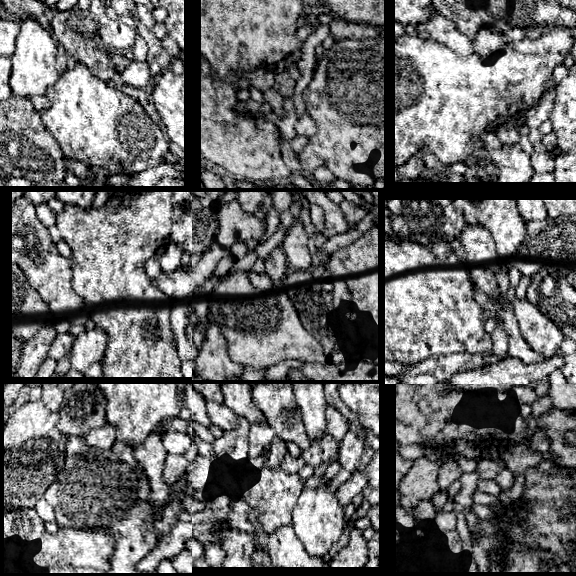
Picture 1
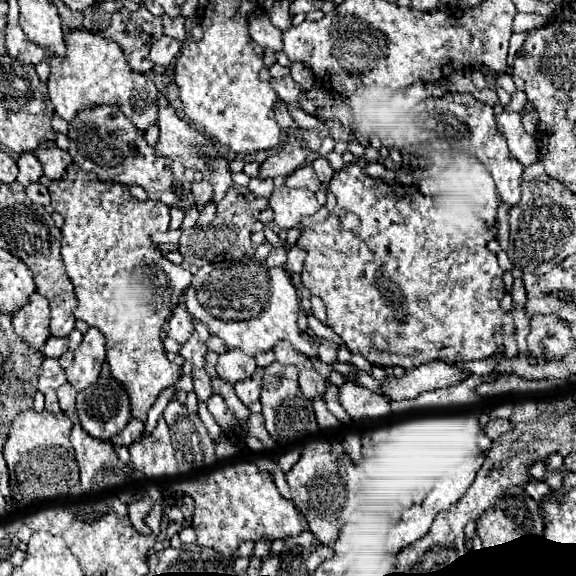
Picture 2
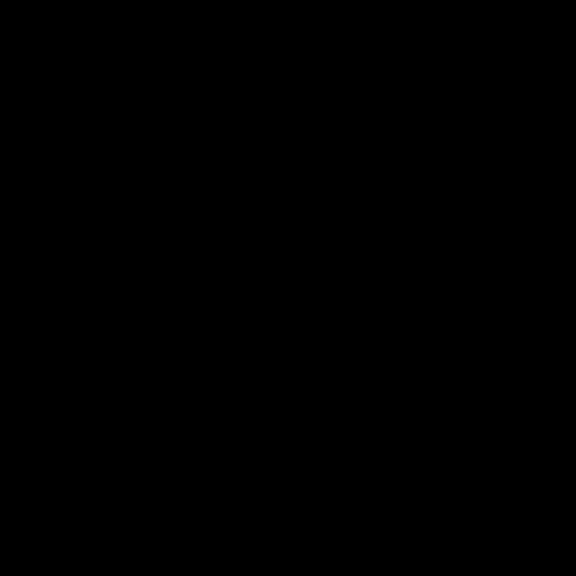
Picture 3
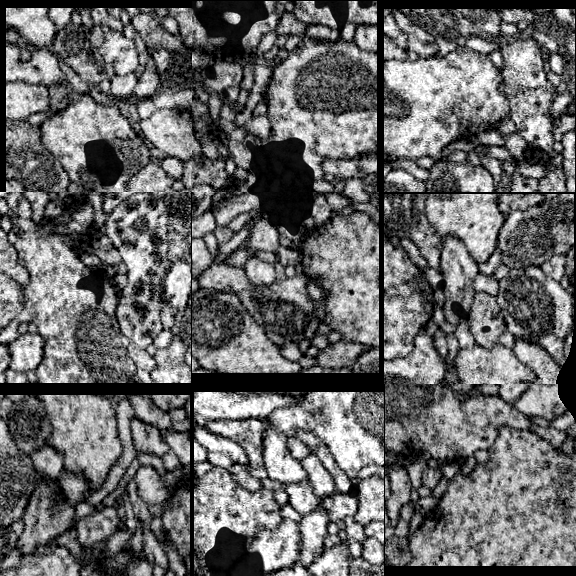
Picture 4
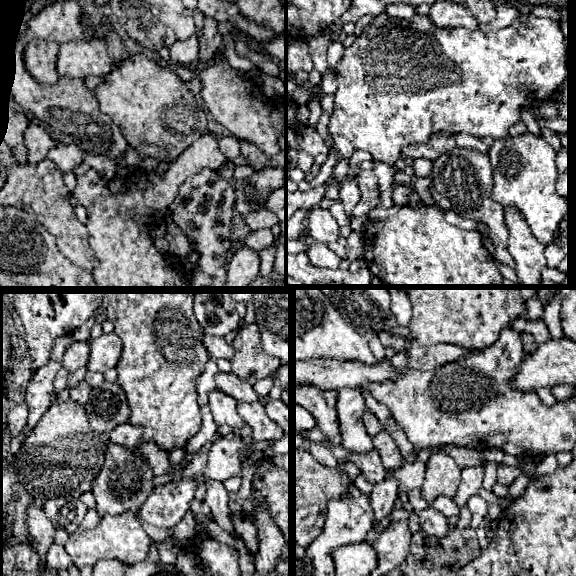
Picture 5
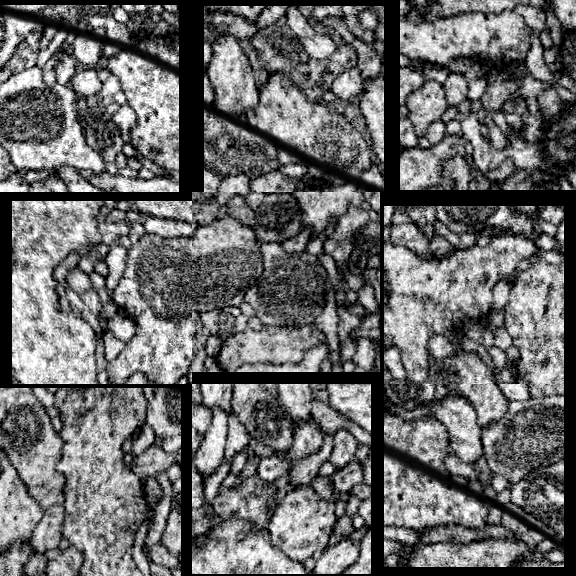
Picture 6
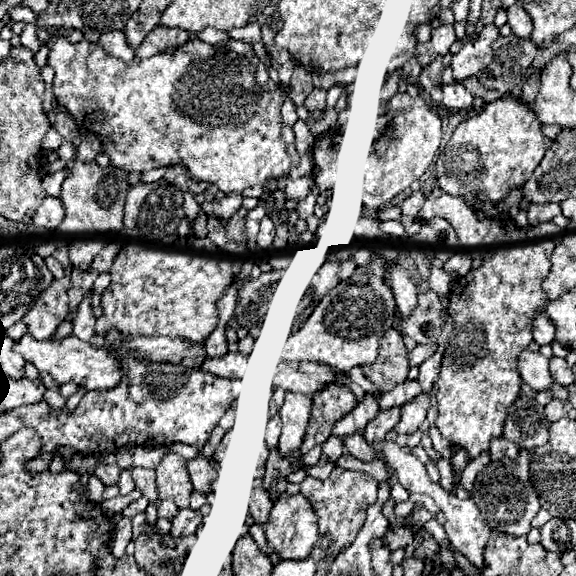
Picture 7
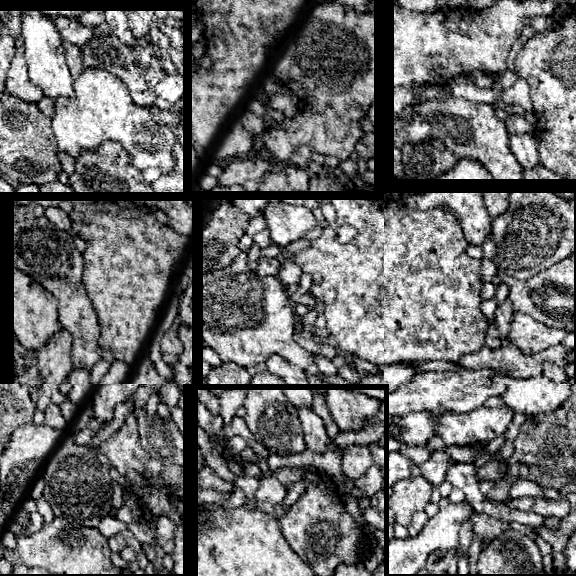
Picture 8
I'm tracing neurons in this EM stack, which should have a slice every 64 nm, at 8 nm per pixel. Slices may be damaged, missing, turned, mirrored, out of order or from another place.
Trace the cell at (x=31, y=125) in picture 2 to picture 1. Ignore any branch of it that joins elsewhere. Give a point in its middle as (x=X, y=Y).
(x=14, y=135)

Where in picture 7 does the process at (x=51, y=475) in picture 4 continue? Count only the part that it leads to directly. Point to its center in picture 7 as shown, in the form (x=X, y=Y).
(x=500, y=449)

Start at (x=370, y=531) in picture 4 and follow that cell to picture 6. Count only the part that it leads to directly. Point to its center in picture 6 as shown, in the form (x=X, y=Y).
(x=436, y=132)

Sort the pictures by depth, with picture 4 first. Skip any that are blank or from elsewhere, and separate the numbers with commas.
4, 5, 7, 1, 6, 8, 2

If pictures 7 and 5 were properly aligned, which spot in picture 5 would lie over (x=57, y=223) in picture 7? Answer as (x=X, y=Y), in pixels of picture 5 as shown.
(x=558, y=186)

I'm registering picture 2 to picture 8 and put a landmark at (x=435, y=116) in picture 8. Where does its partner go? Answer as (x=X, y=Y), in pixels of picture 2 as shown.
(x=436, y=118)

